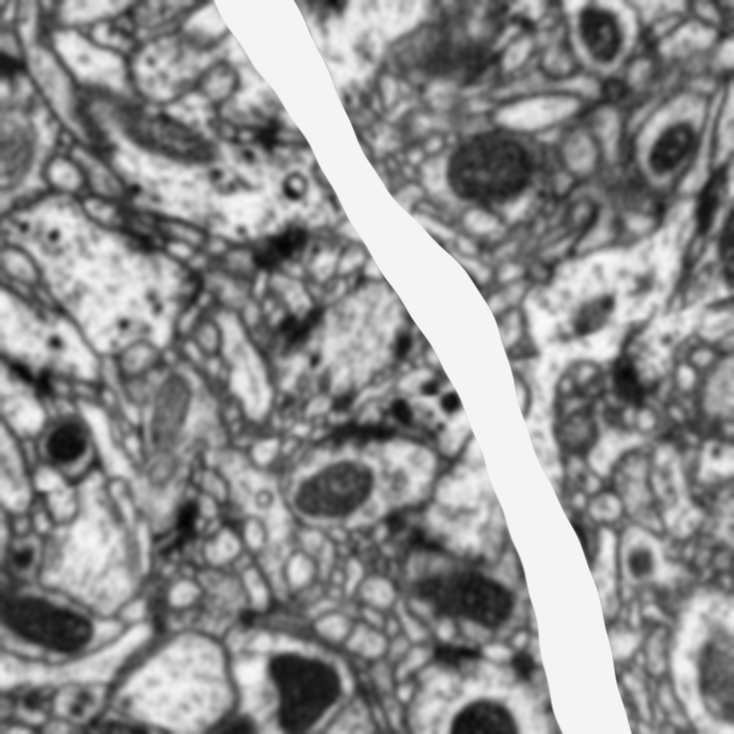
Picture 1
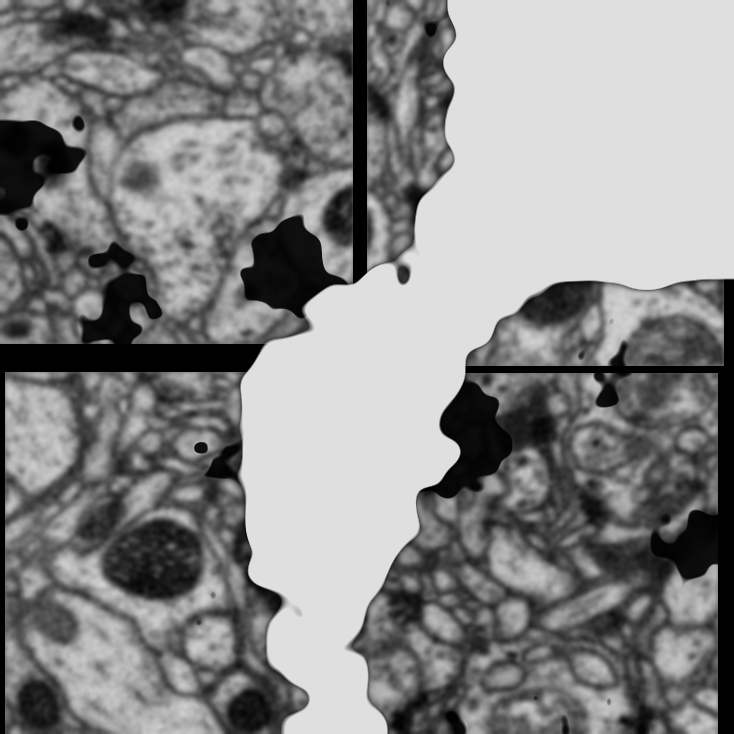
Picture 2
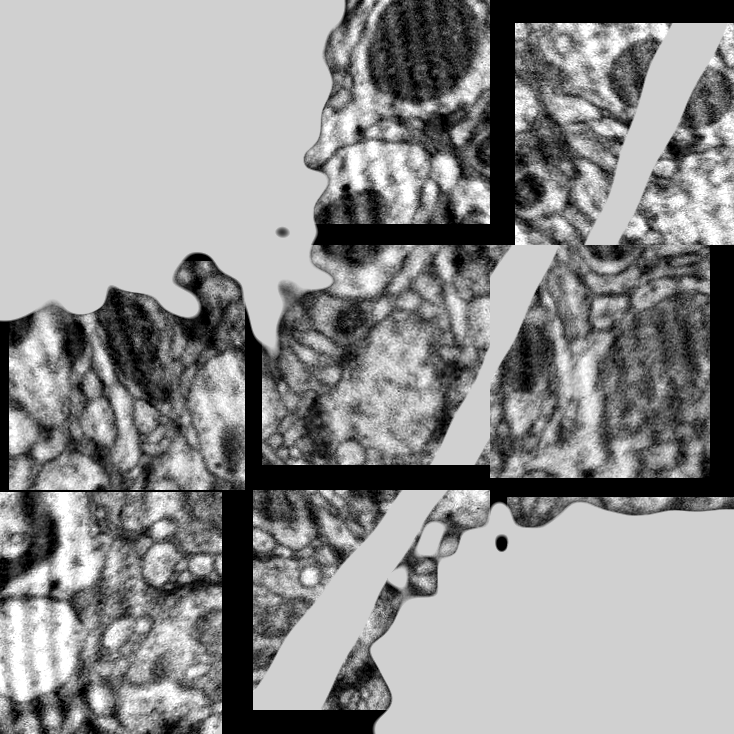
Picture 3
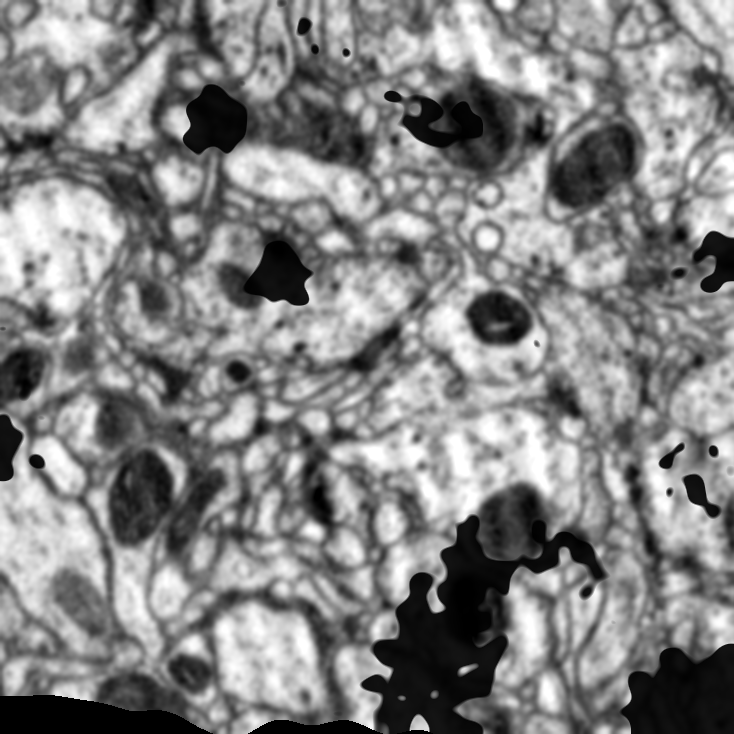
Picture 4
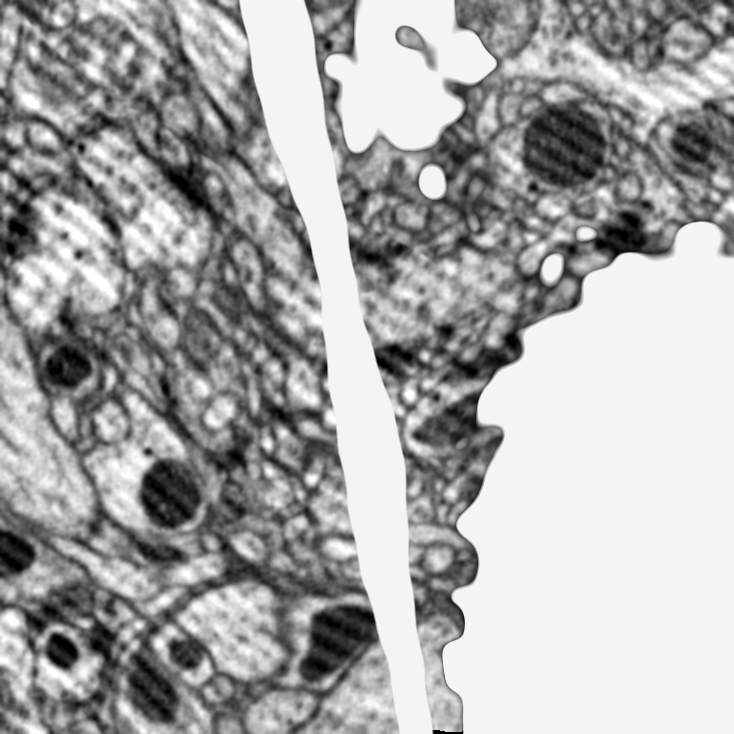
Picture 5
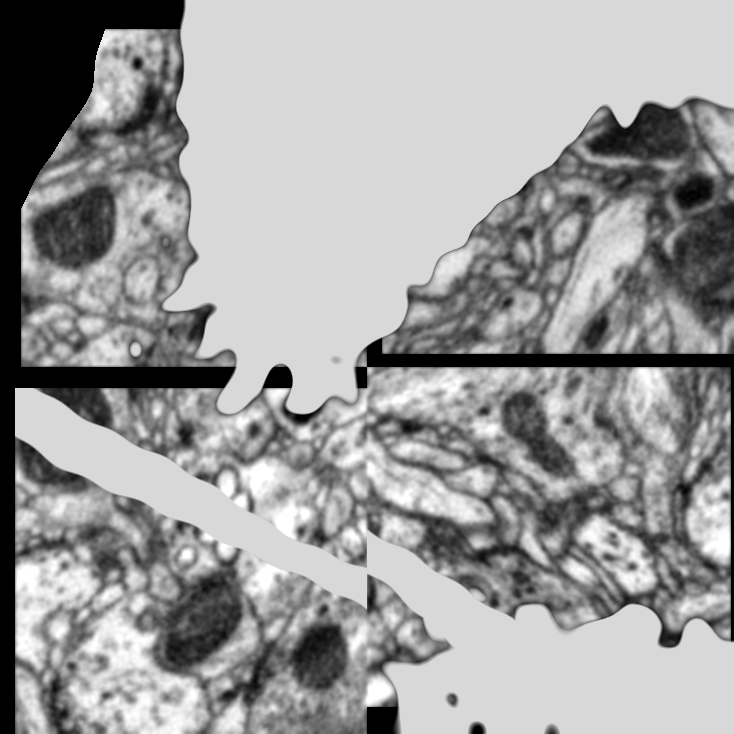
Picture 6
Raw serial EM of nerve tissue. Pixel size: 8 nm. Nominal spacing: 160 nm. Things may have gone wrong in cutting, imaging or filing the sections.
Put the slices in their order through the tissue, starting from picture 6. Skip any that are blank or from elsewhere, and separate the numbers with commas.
6, 4, 2, 5, 1, 3

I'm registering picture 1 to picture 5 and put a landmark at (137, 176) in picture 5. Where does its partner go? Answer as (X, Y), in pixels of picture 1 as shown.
(78, 252)

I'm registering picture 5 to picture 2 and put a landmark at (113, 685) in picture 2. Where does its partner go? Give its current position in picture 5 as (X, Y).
(45, 495)

